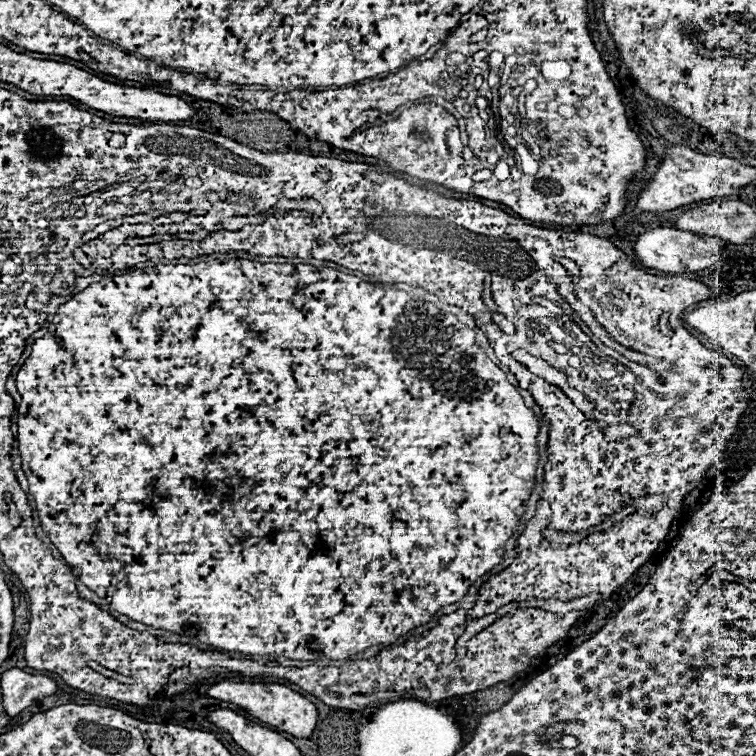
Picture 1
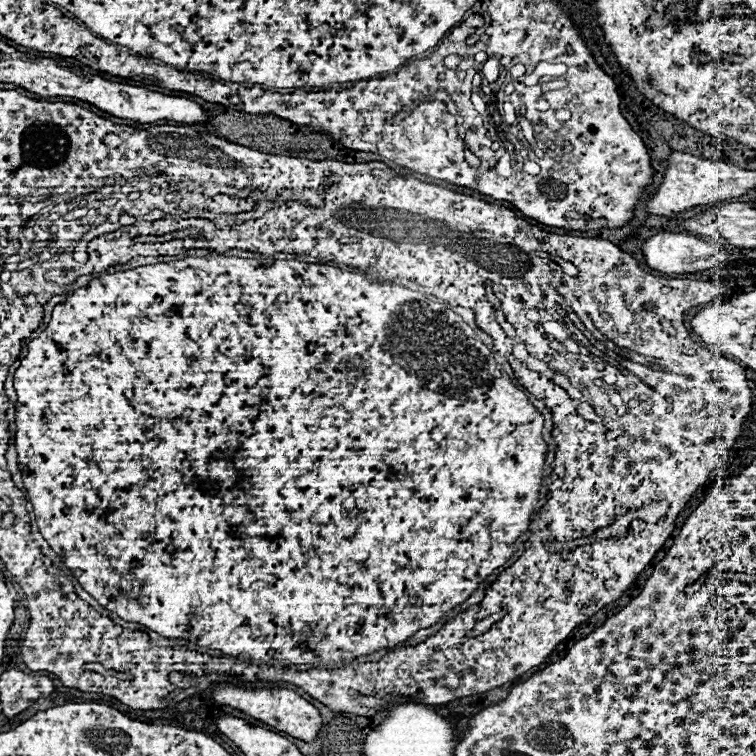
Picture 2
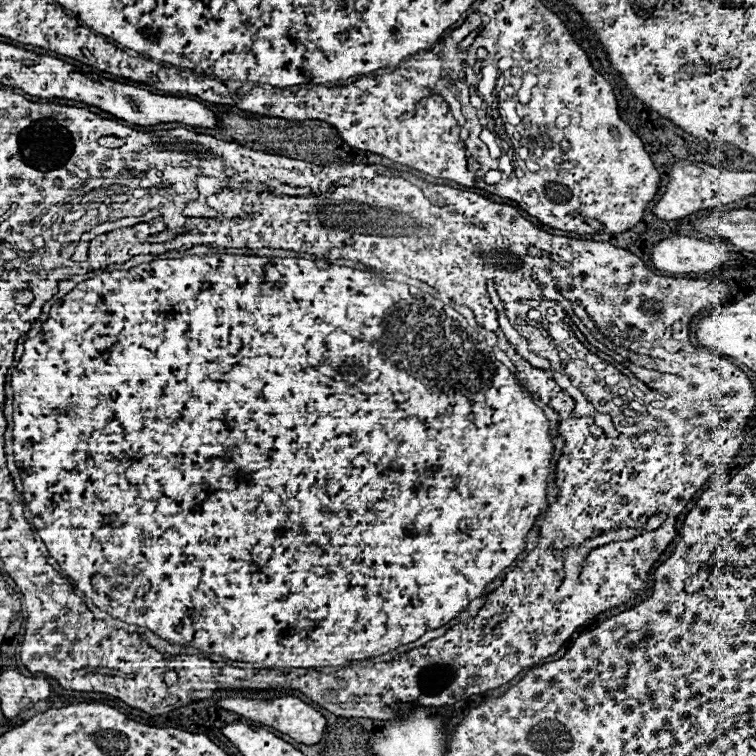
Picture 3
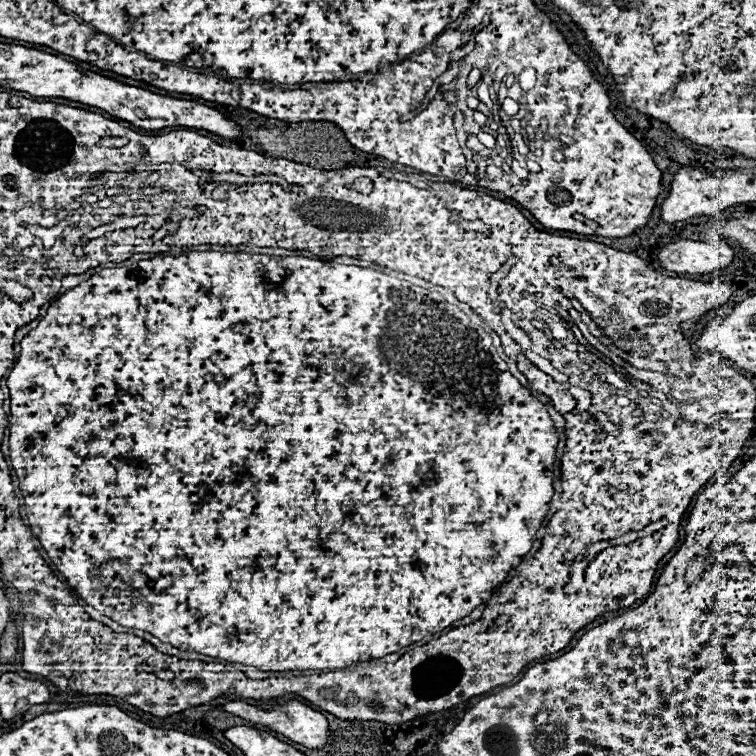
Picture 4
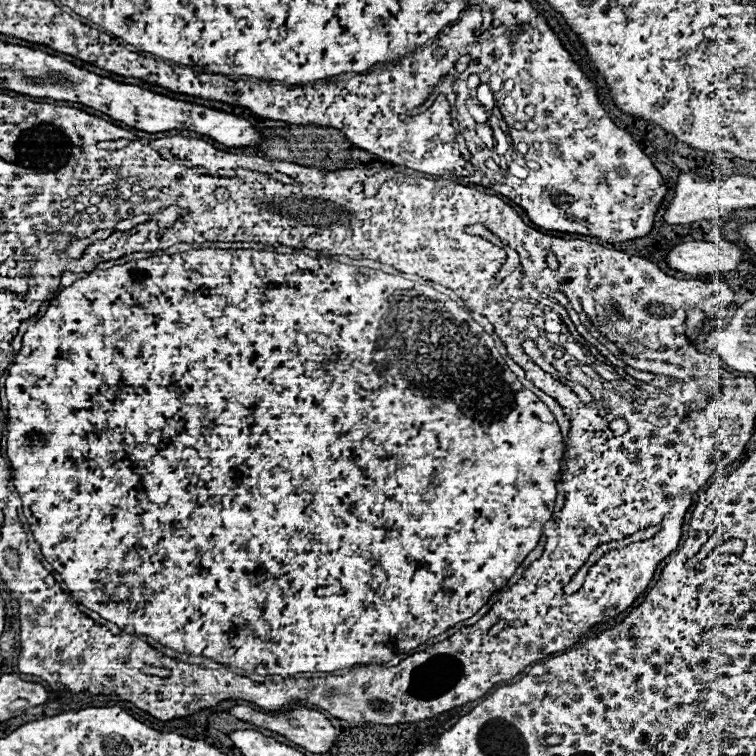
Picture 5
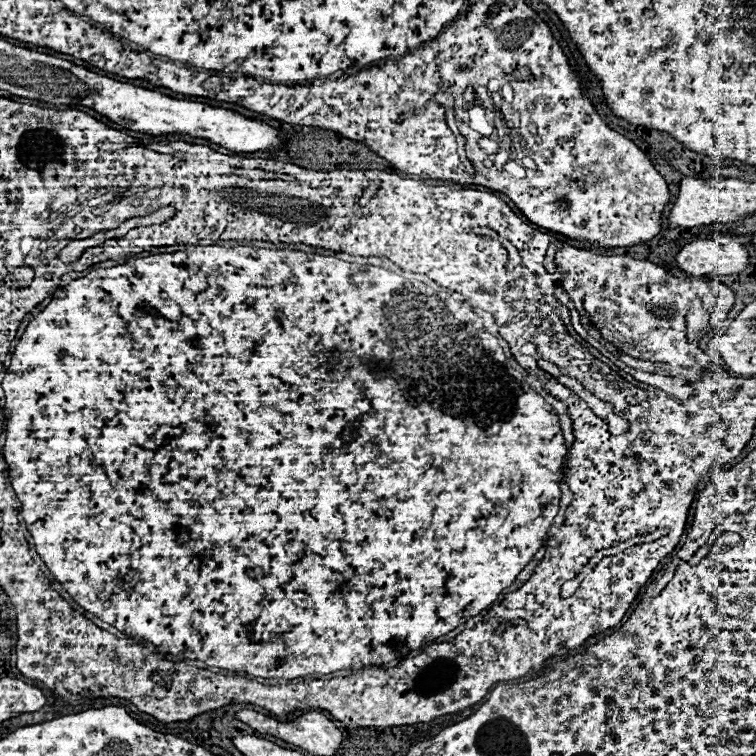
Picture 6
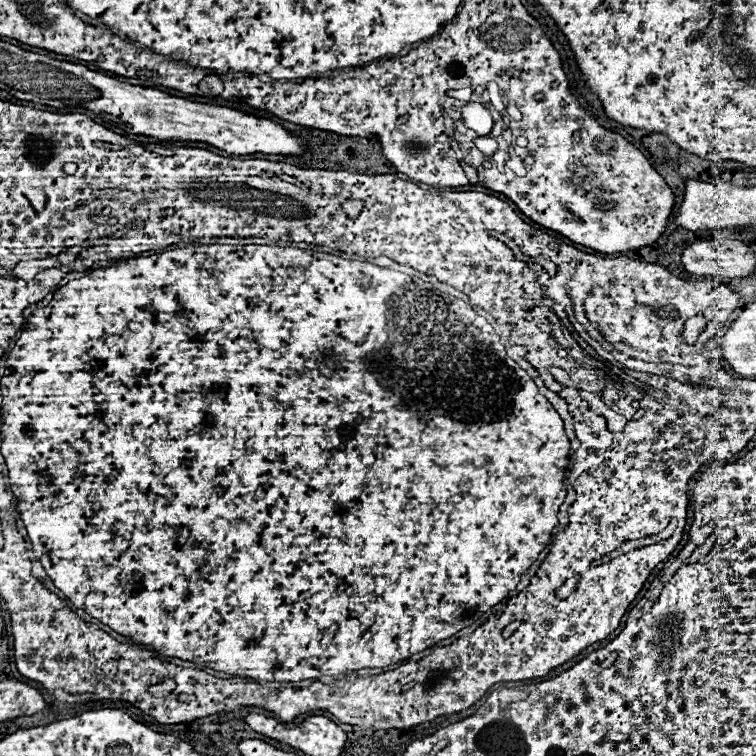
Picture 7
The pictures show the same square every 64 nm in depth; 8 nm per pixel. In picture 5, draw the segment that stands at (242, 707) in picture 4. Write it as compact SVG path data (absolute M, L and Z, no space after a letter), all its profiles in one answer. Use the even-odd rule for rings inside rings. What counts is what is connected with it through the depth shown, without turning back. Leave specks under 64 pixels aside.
M234 706L230 710L230 714L234 714L236 718L240 718L244 722L254 724L254 726L272 730L272 732L288 738L290 742L306 748L312 754L326 754L326 752L330 752L334 742L336 742L336 738L338 738L338 732L330 724L330 720L324 714L320 714L316 710L308 710L308 708L298 708L298 710L288 710L288 712L278 712L278 714L264 714L264 712L256 712L256 710L248 708L248 706Z

